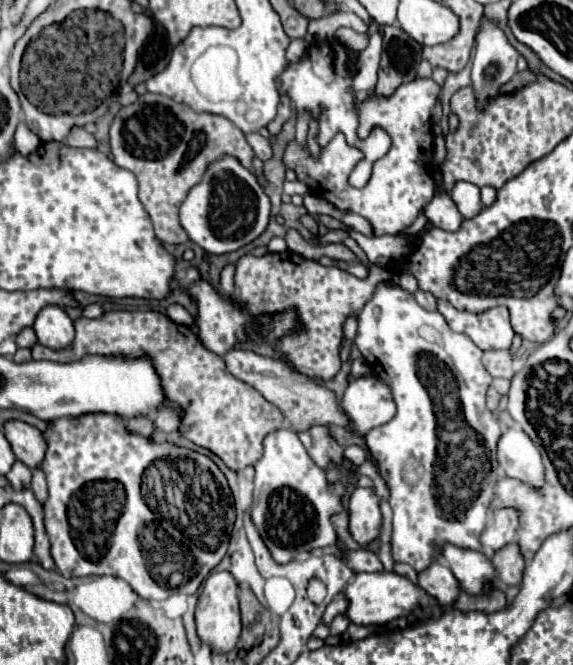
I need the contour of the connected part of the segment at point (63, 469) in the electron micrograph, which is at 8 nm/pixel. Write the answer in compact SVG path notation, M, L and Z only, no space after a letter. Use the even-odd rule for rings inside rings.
M90 412L90 414L82 414L82 416L68 416L68 418L60 418L60 420L52 420L48 424L48 428L42 432L44 440L46 440L46 456L42 460L42 468L48 480L48 500L44 502L44 526L46 532L50 536L50 550L52 550L52 558L56 562L56 570L64 576L64 578L72 578L72 576L92 576L92 574L110 574L116 578L122 578L130 584L130 588L146 598L146 600L164 600L168 596L172 596L174 592L184 592L184 594L196 594L200 584L204 582L204 578L210 574L210 570L214 570L220 560L226 556L228 550L228 542L230 542L230 532L234 528L234 520L236 520L236 508L234 508L234 498L228 486L226 476L220 472L220 468L214 464L212 458L208 458L206 454L188 450L188 448L180 448L176 444L170 442L152 442L140 434L128 432L126 430L126 422L122 416L118 414L106 414L106 412ZM170 456L172 460L176 460L176 476L174 474L166 474L160 472L158 468L152 470L152 466L158 466L158 458L166 458ZM172 574L178 574L180 584L172 586Z

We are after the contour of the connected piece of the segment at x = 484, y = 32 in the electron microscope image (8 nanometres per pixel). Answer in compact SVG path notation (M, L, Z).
M482 16L480 30L476 34L476 54L474 54L474 62L472 62L472 82L474 82L472 86L474 86L474 92L480 102L486 102L490 96L500 94L500 86L506 84L516 74L518 56L520 54L514 48L514 44L508 40L504 28L496 20Z

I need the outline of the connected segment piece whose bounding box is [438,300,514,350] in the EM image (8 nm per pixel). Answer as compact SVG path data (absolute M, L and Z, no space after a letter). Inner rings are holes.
M438 300L438 312L454 332L470 336L482 350L506 350L512 344L514 332L506 308L492 308L492 312L484 312L484 316L472 316L470 312L456 312L448 302Z

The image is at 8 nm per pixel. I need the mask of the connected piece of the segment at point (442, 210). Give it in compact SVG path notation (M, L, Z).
M436 194L434 200L426 206L424 214L430 218L430 222L438 228L444 228L448 232L456 232L456 228L460 228L464 216L460 216L460 210L456 208L456 204L452 204L450 196L444 194Z

